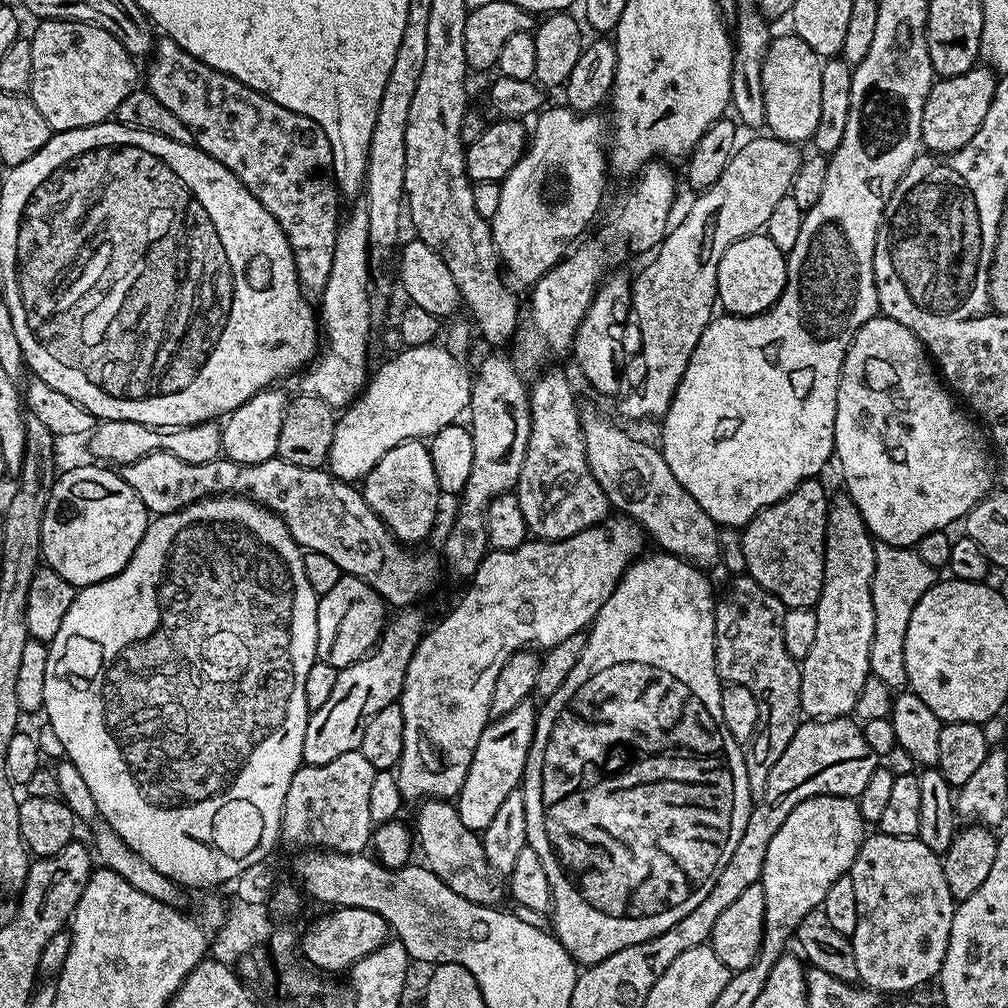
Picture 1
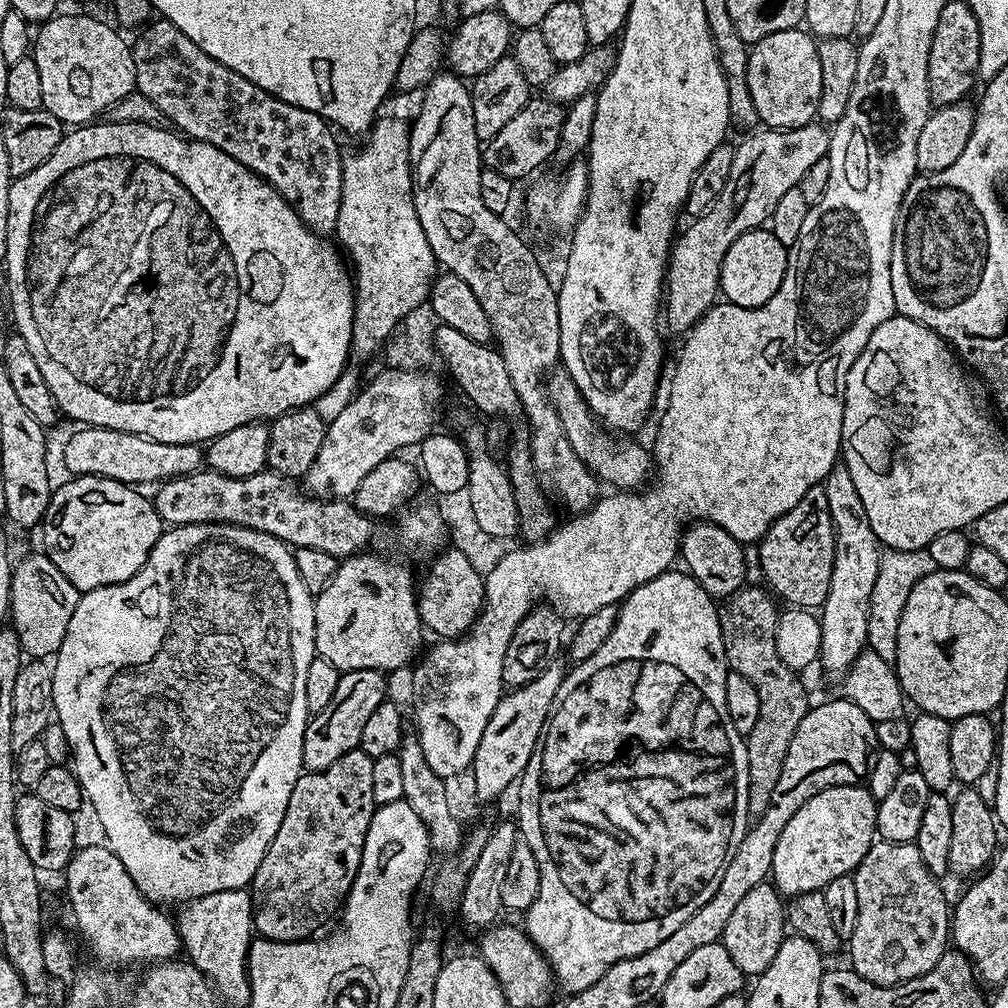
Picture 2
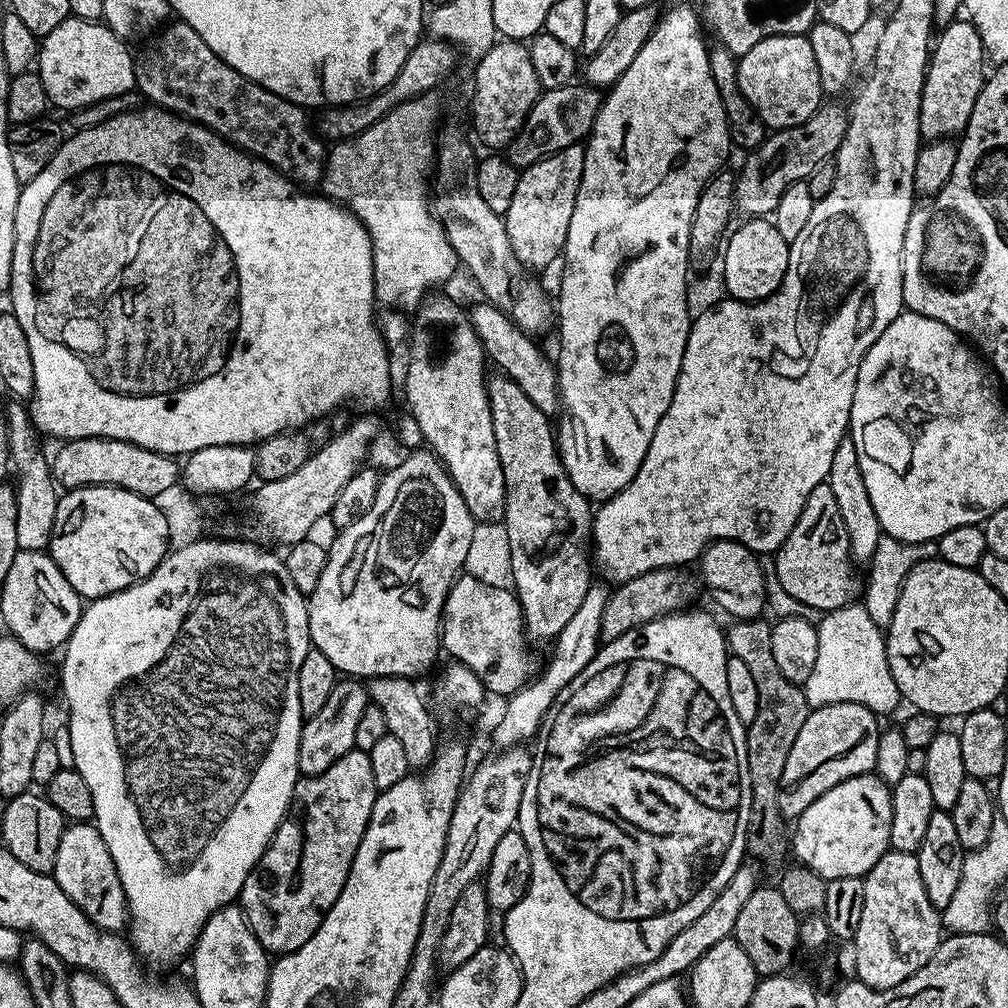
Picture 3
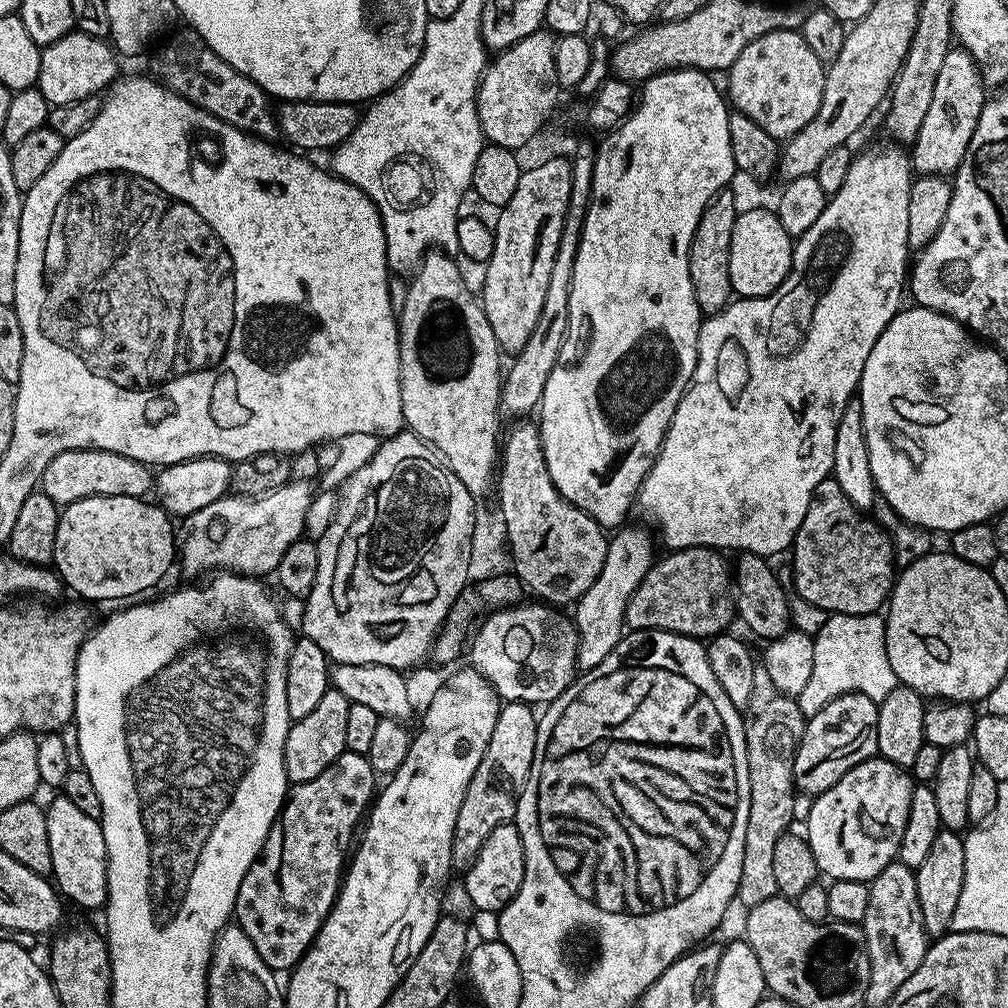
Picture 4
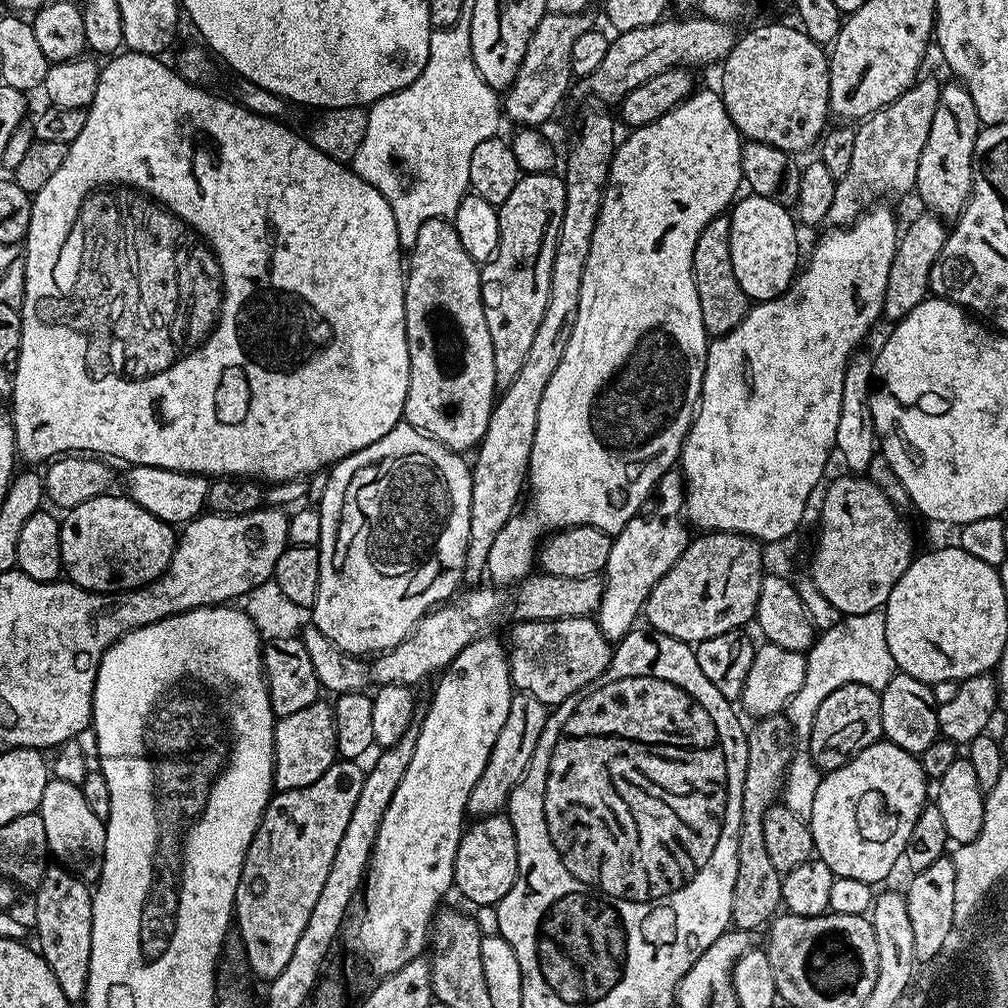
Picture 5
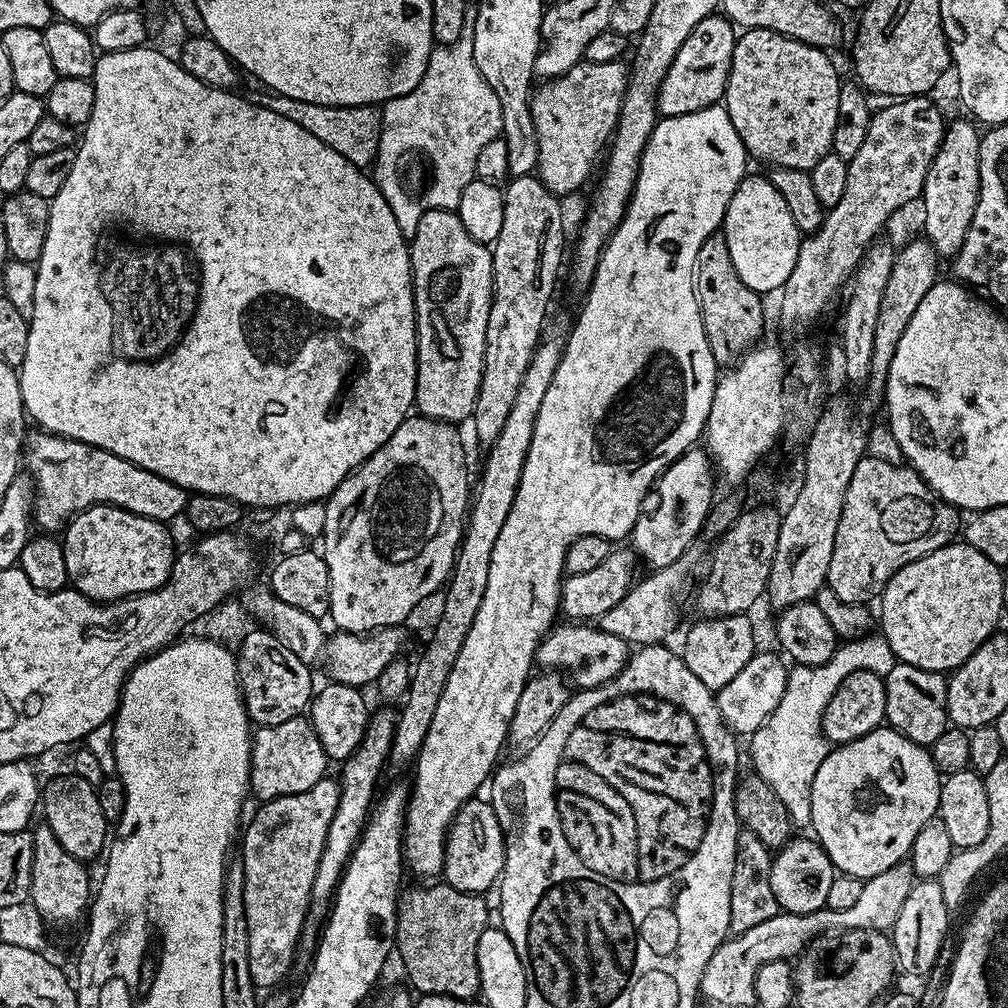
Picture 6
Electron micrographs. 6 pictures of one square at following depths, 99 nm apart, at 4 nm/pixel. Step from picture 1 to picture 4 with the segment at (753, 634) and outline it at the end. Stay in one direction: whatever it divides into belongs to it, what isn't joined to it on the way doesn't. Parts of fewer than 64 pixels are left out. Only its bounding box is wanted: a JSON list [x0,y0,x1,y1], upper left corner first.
[735,666,806,909]

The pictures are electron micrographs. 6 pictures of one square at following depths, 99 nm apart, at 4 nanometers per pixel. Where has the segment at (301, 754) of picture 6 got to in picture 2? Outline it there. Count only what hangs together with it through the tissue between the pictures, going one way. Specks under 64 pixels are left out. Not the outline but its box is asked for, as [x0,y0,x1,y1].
[302,670,386,771]

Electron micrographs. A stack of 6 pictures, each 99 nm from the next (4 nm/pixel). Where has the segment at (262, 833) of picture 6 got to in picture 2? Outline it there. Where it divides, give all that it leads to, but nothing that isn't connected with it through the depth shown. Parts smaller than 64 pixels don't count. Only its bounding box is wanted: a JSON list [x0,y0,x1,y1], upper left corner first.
[250,748,378,942]

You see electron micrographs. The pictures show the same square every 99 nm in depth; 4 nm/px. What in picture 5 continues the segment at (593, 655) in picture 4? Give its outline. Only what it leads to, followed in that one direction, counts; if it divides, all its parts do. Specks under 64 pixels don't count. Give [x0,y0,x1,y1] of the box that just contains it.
[594,470,690,642]

